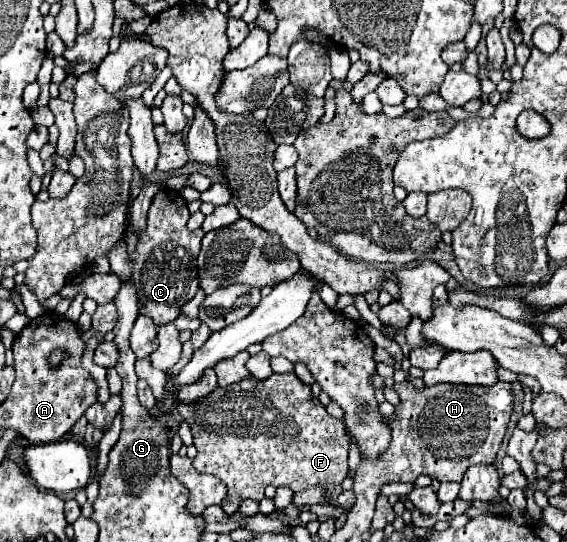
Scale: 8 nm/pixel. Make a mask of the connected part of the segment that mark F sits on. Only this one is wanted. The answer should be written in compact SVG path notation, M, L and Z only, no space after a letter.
M294 372L272 374L264 382L248 376L230 388L216 388L212 394L194 404L180 402L178 412L194 434L194 446L198 448L194 468L200 472L218 474L218 478L228 486L228 498L222 502L222 510L226 514L234 514L240 502L246 498L262 500L264 488L268 484L274 488L290 486L294 494L306 488L322 488L326 498L330 498L334 488L348 476L350 440L346 436L344 422L332 418L324 404L312 396L310 386L302 384Z

